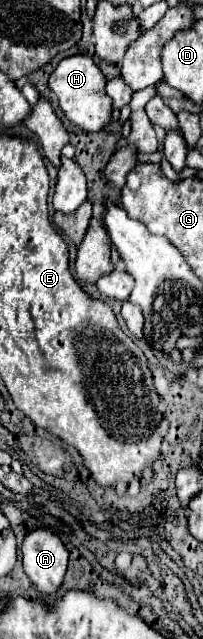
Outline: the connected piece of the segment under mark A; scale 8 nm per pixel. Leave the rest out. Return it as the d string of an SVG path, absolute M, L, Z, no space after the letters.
M46 529L30 531L22 543L22 555L24 573L36 587L38 597L56 595L62 587L68 563L68 551L62 541Z

